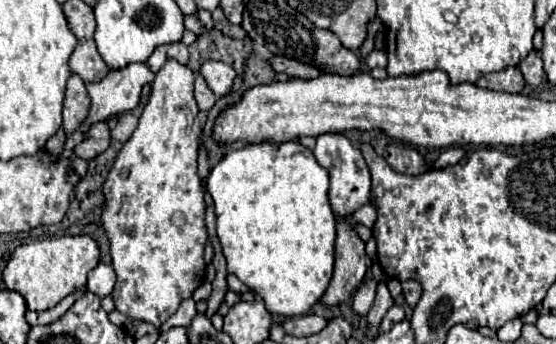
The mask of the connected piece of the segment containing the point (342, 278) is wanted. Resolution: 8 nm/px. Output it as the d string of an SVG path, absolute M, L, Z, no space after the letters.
M337 217L335 273L321 301L325 305L343 303L365 281L365 273L365 243L357 235L349 217Z

